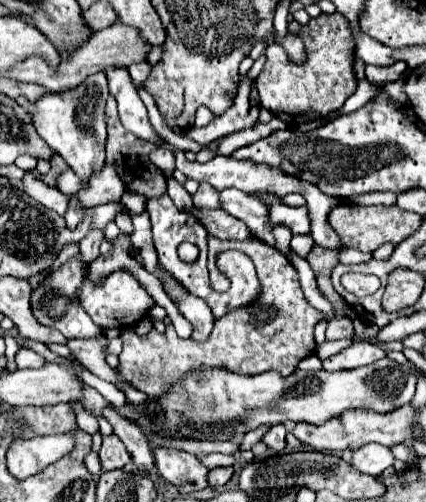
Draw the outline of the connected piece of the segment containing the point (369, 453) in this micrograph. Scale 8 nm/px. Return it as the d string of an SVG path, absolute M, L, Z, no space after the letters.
M367 443L365 447L359 447L351 453L349 465L367 475L379 475L393 465L393 459L395 457L387 447L381 447L379 443Z

